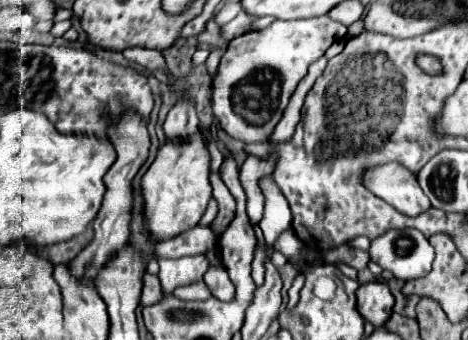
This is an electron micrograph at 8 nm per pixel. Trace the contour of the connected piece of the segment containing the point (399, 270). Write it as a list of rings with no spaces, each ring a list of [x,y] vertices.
[[[403,228],[389,230],[379,236],[379,240],[373,240],[369,256],[383,270],[389,270],[395,278],[407,282],[431,272],[435,252],[419,230]]]

